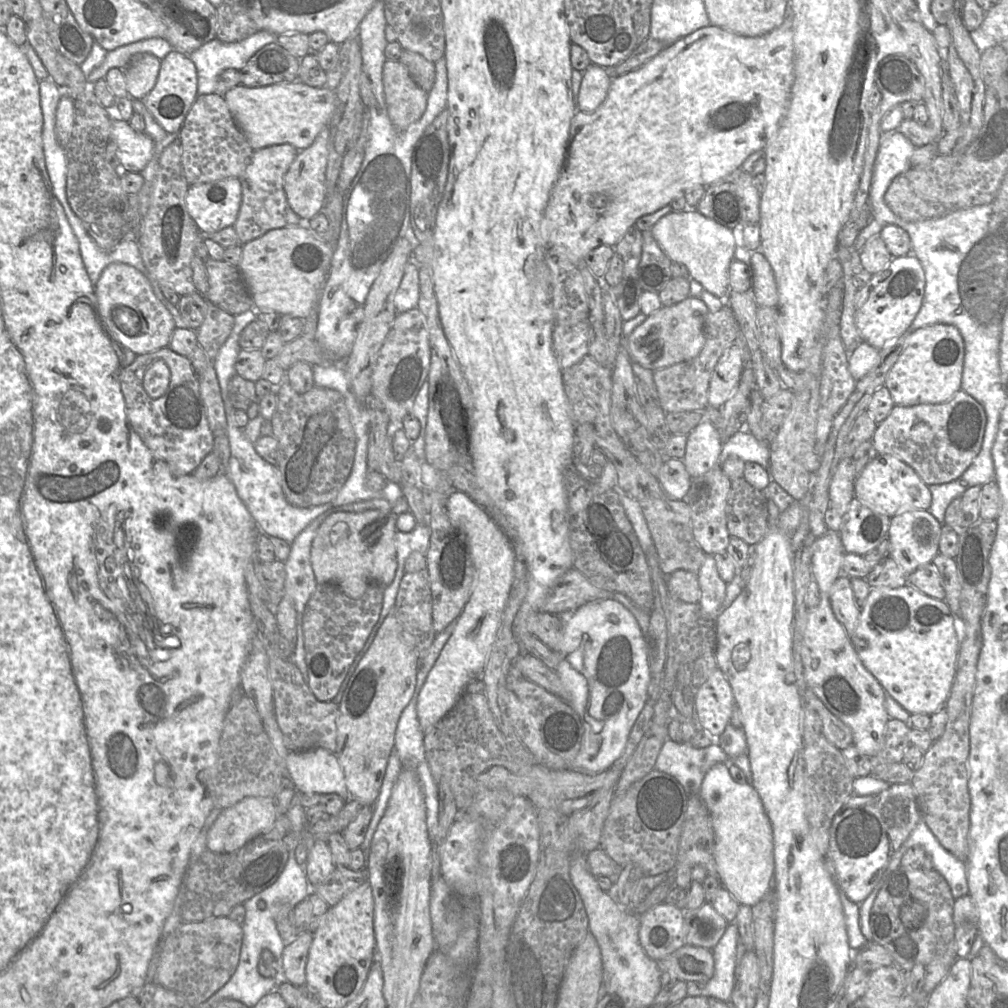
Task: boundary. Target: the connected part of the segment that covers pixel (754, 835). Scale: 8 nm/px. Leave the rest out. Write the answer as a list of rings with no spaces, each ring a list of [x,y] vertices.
[[[725,763],[706,773],[698,795],[711,816],[718,879],[740,905],[752,908],[772,891],[775,869],[773,829],[761,798],[749,781],[736,782]]]

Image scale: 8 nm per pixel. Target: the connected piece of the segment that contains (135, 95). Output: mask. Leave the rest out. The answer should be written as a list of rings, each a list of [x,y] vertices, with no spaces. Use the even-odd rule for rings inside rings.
[[[152,54],[134,55],[126,68],[121,68],[125,72],[128,96],[133,99],[142,100],[155,86],[160,65],[161,60]]]

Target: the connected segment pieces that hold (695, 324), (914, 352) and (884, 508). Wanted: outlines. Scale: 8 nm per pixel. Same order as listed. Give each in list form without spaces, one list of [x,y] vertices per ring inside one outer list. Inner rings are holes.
[[[689,296],[672,305],[662,306],[646,318],[634,331],[623,339],[633,363],[652,372],[694,359],[704,343],[704,324],[709,310],[700,297]]]
[[[932,324],[906,336],[901,353],[886,376],[884,386],[897,406],[941,404],[950,400],[962,387],[964,339],[957,327]]]
[[[891,455],[874,458],[857,476],[855,498],[871,510],[893,517],[909,510],[929,510],[932,494],[919,475],[907,464]]]

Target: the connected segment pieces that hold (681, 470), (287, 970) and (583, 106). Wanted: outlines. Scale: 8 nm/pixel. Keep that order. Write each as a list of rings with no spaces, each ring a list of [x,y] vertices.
[[[666,458],[660,468],[658,479],[664,492],[675,500],[685,498],[692,482],[683,460],[675,458]]]
[[[308,931],[299,934],[294,941],[284,947],[282,953],[285,977],[298,987],[306,986],[306,964],[313,934]]]
[[[590,64],[583,71],[576,112],[589,113],[597,110],[607,98],[612,80],[607,69]]]

